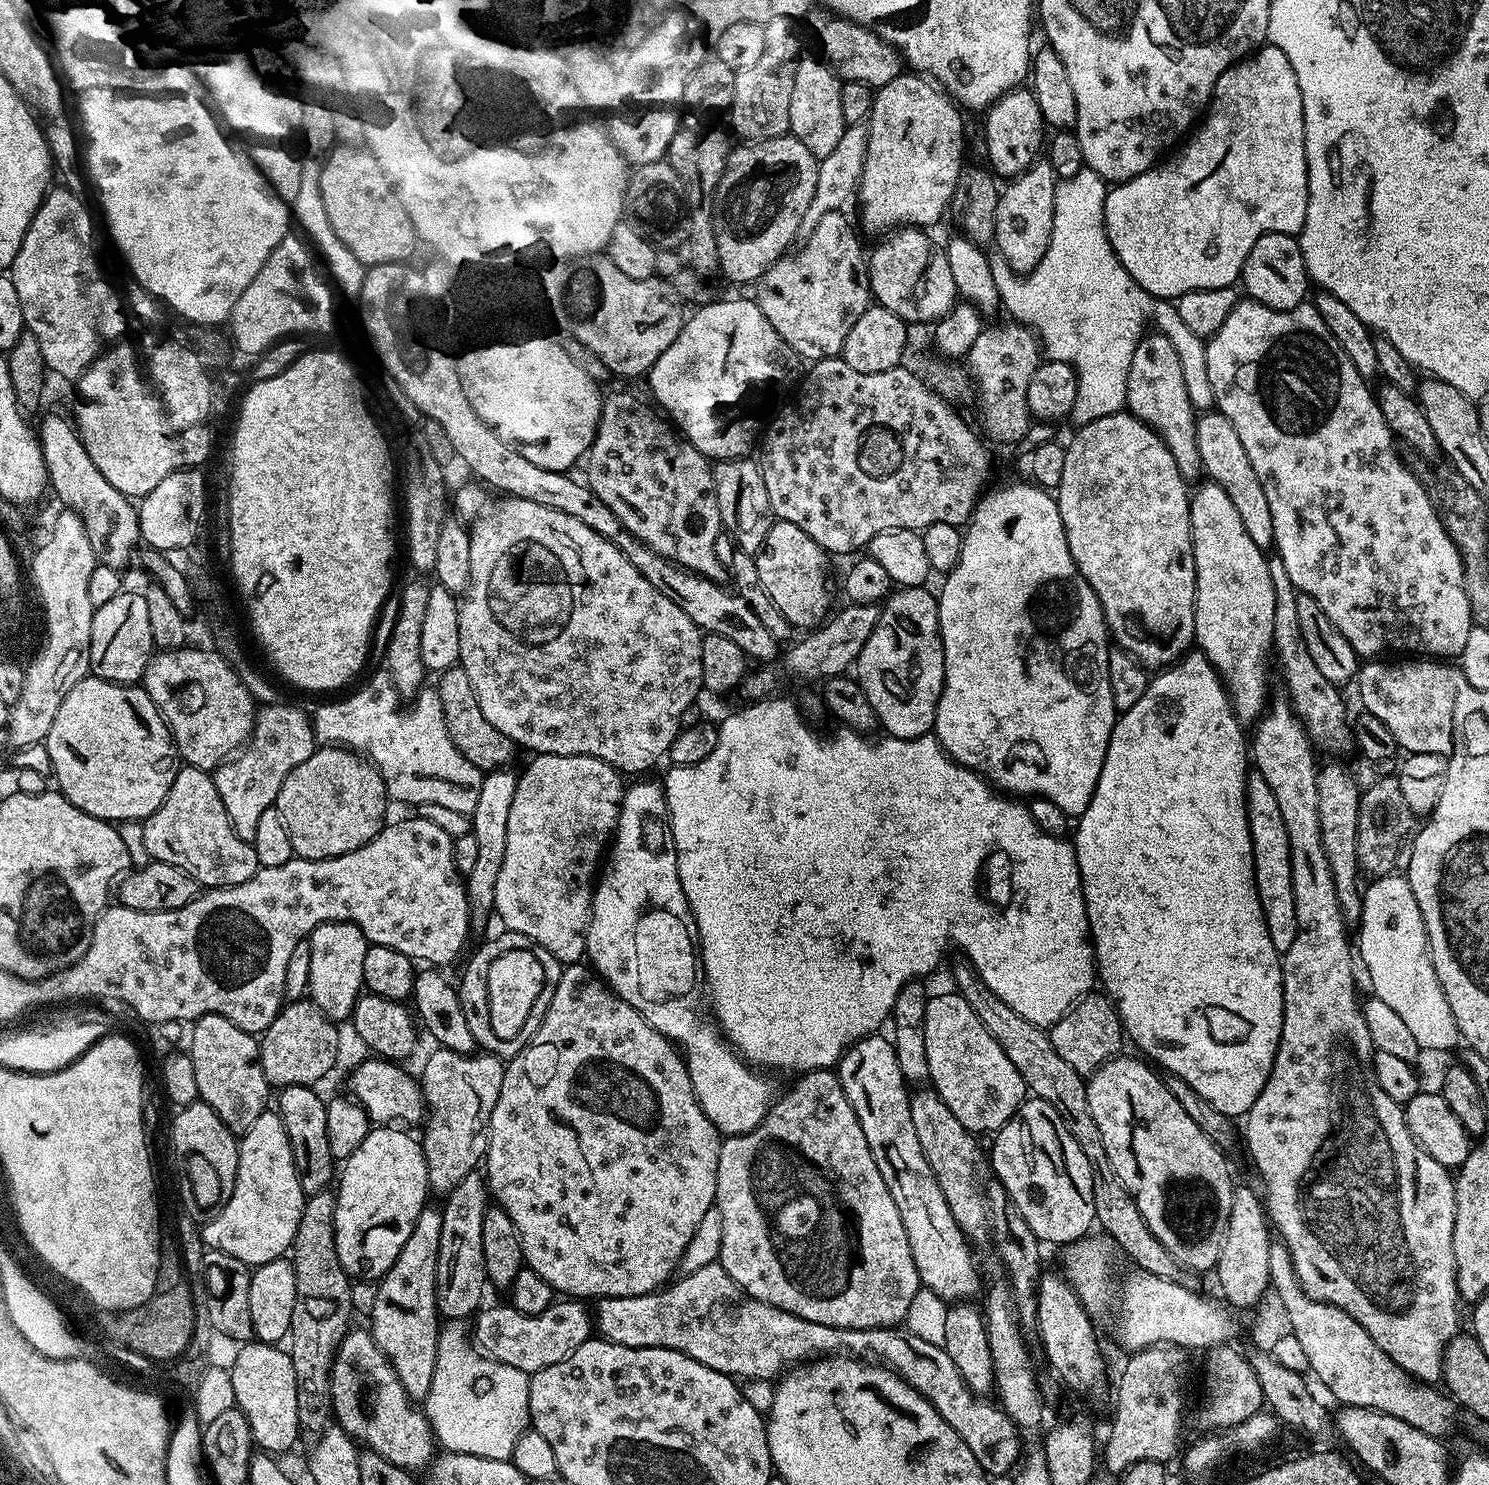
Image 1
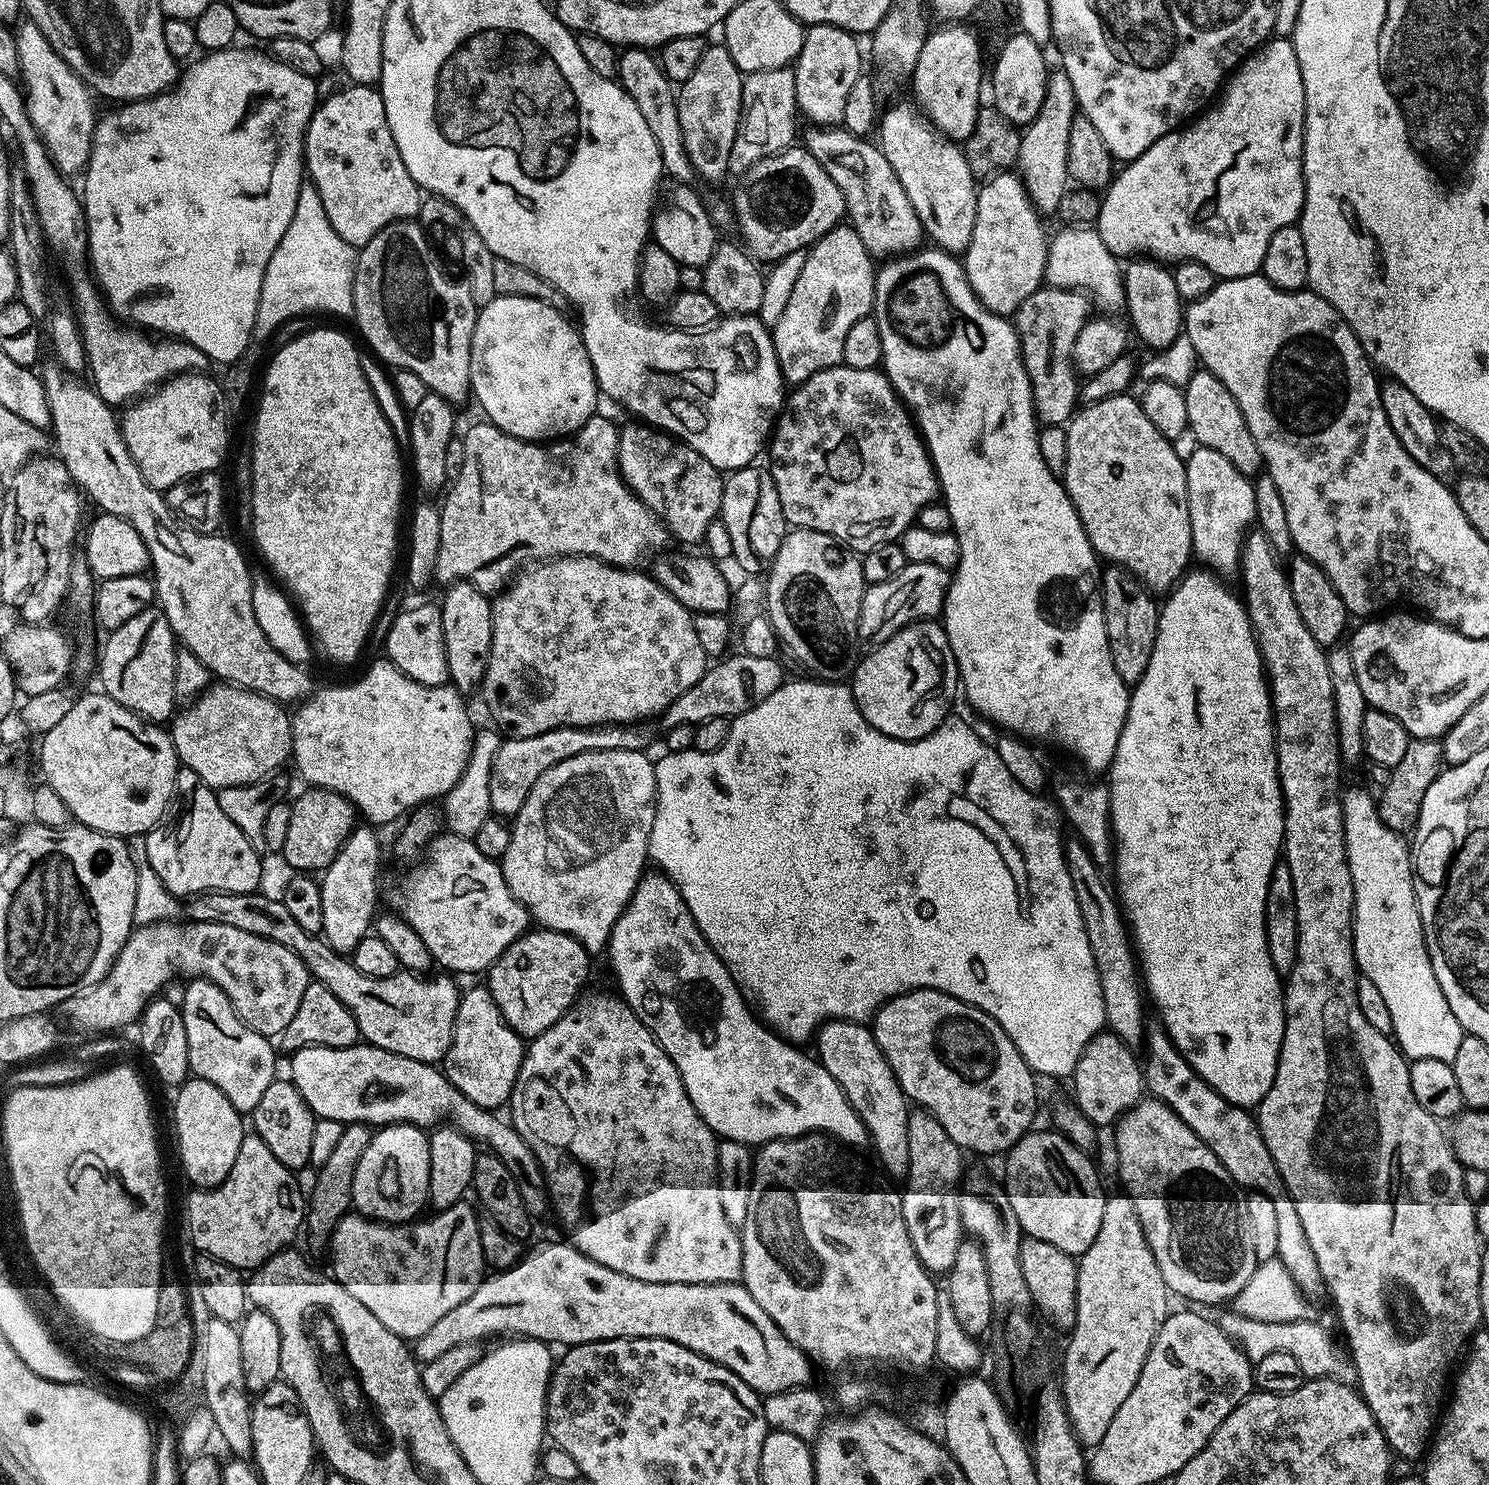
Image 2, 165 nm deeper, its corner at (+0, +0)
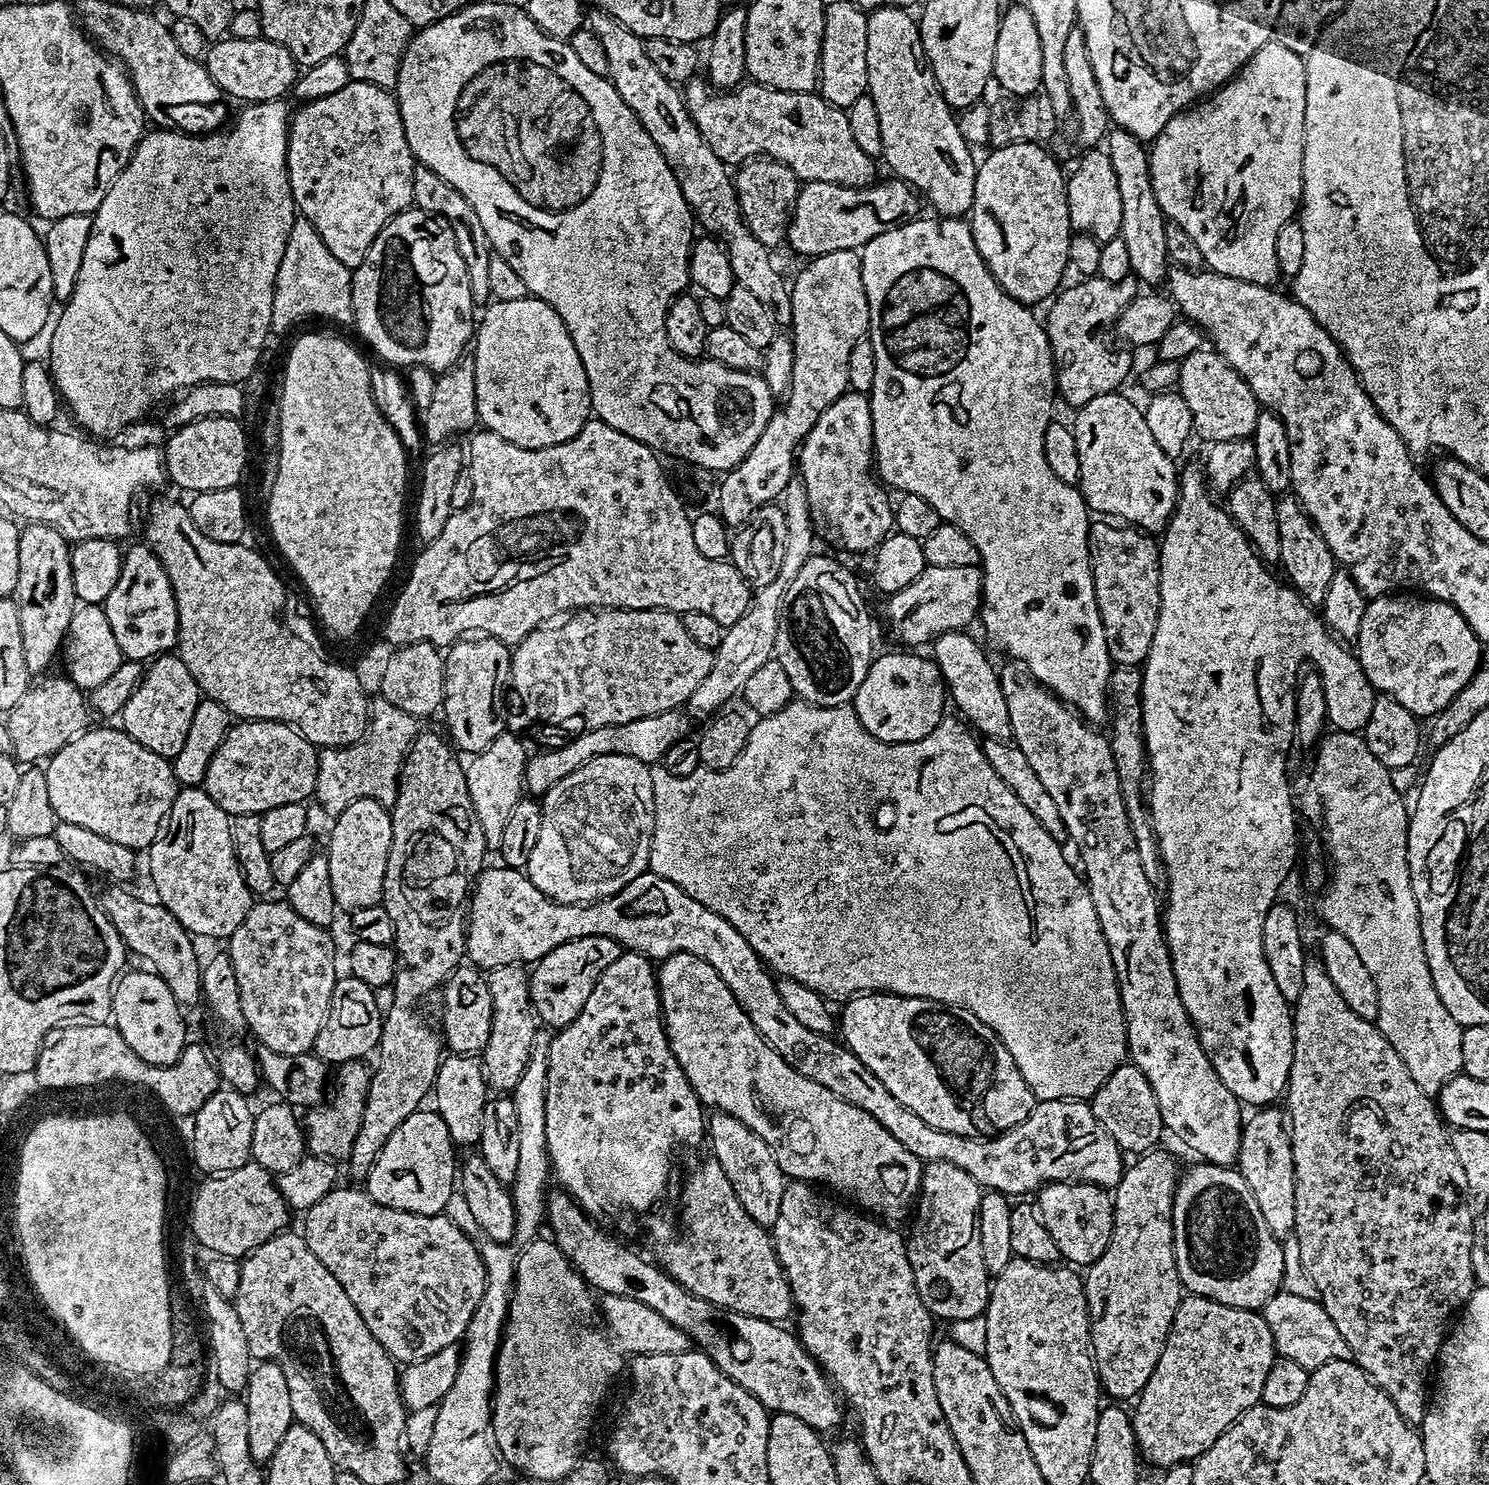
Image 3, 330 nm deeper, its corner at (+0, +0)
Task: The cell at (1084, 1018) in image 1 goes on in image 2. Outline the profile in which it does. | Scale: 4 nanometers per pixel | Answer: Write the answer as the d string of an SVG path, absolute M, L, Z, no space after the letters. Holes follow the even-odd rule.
M1101 1030L1082 1050L1073 1070L1070 1083L1076 1091L1074 1103L1086 1114L1091 1124L1115 1125L1120 1117L1141 1099L1145 1091L1141 1061L1136 1061L1137 1053L1122 1043L1111 1030Z

